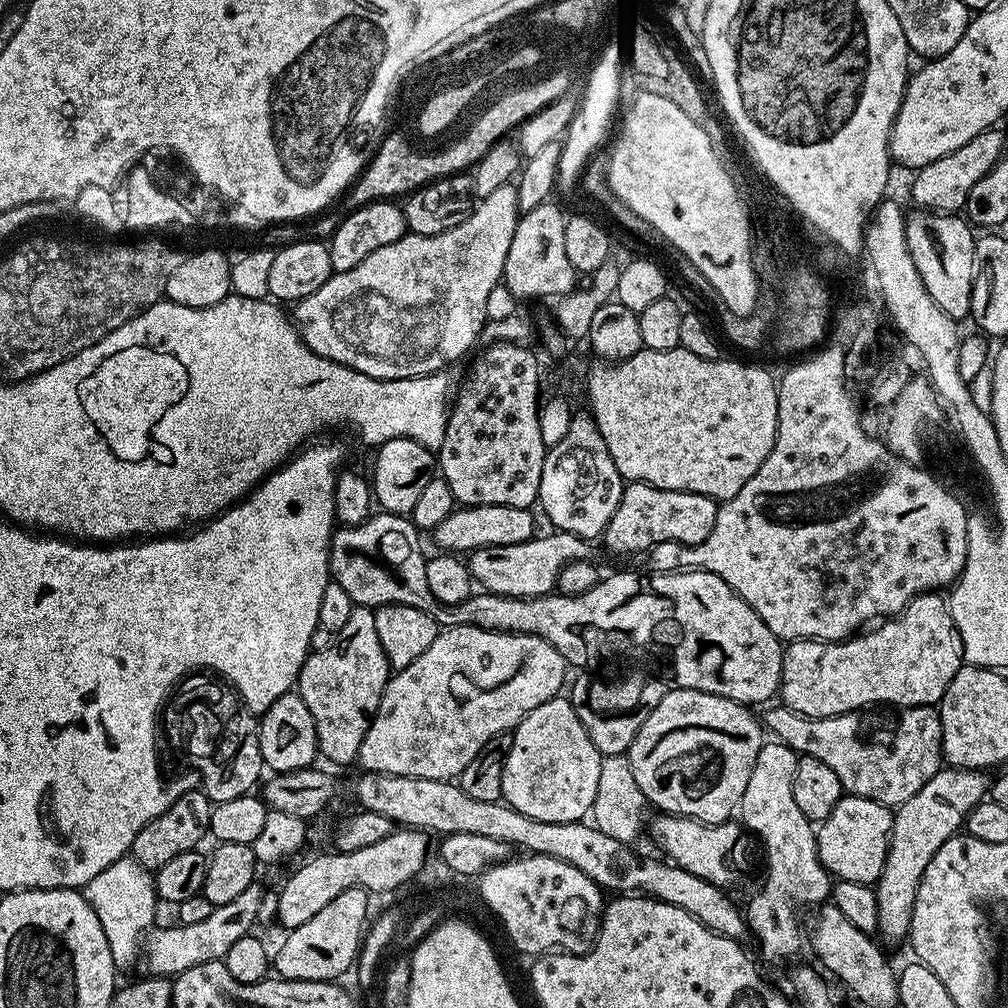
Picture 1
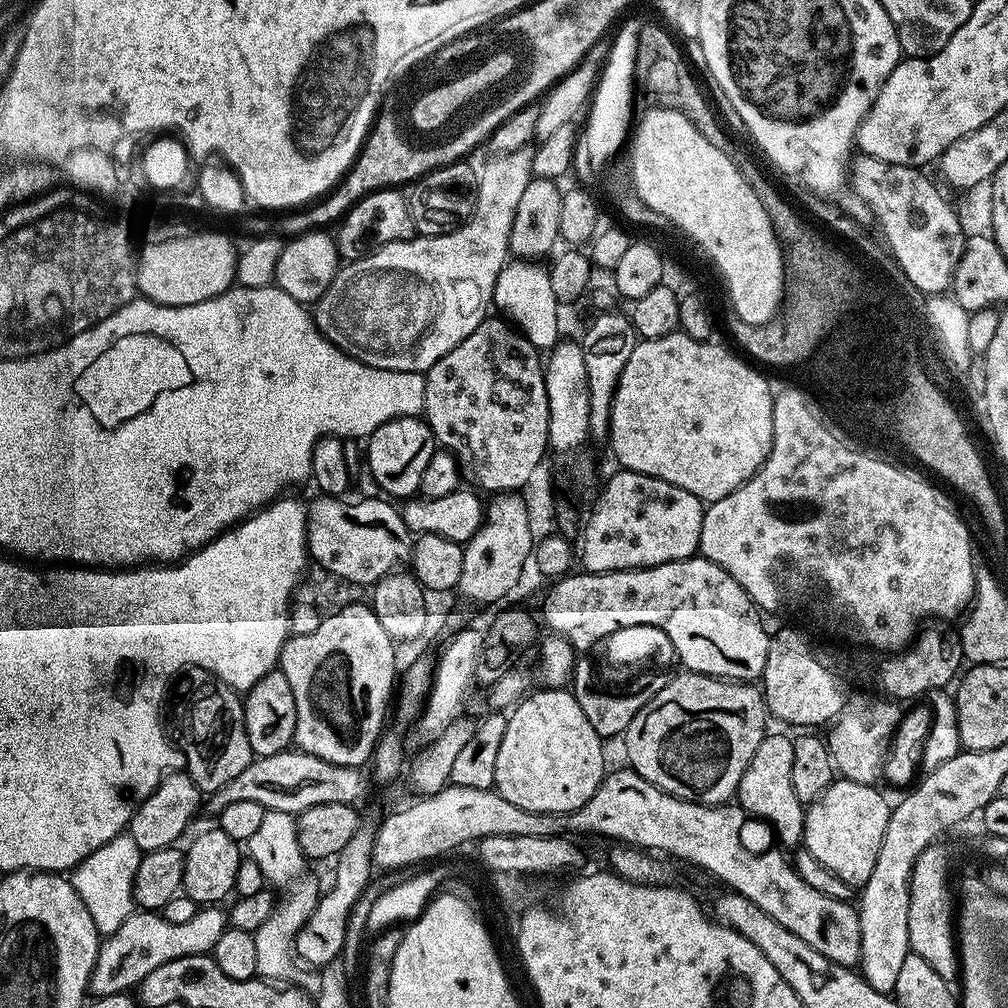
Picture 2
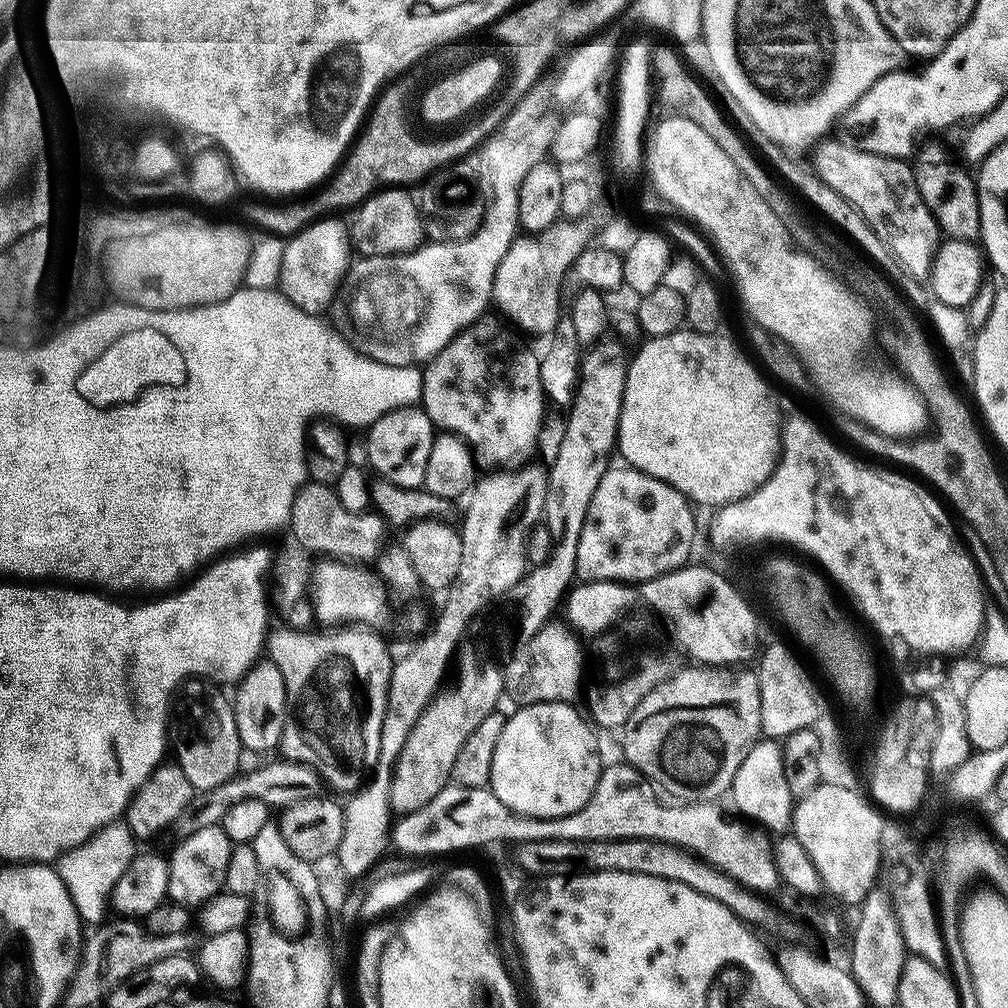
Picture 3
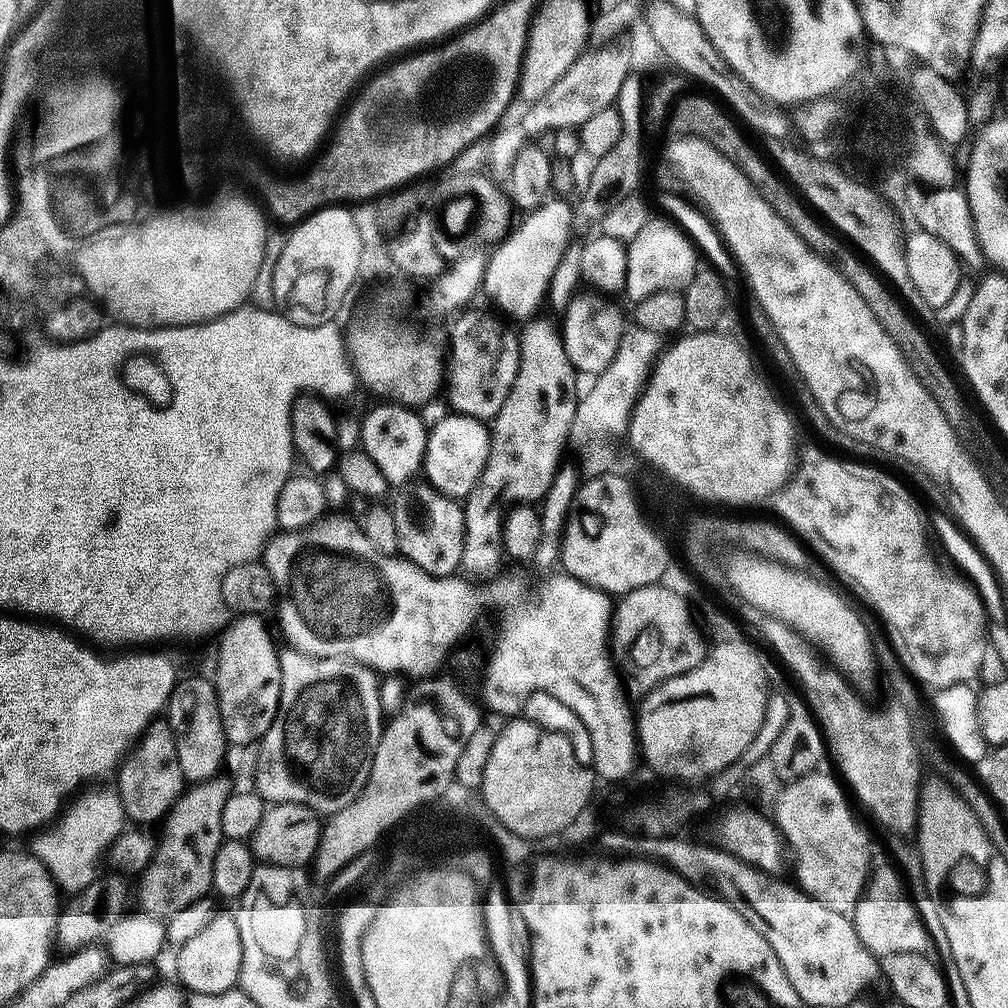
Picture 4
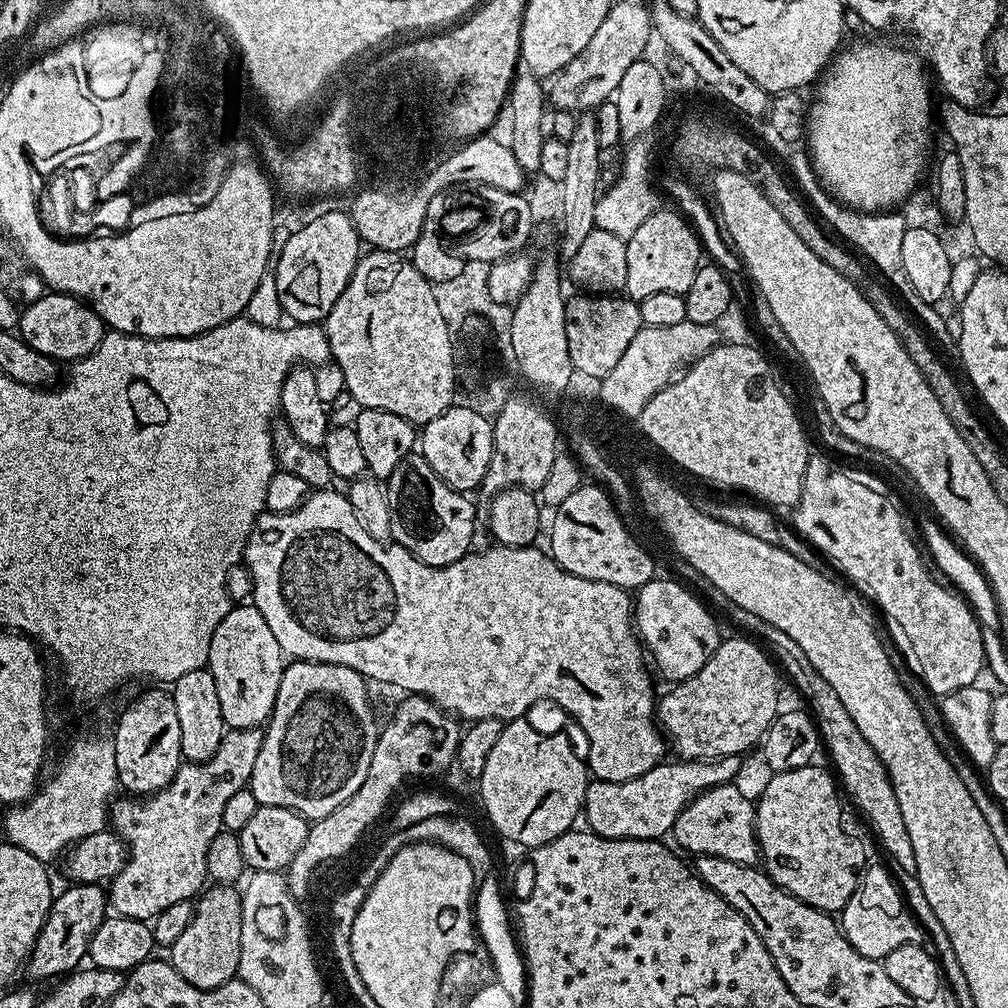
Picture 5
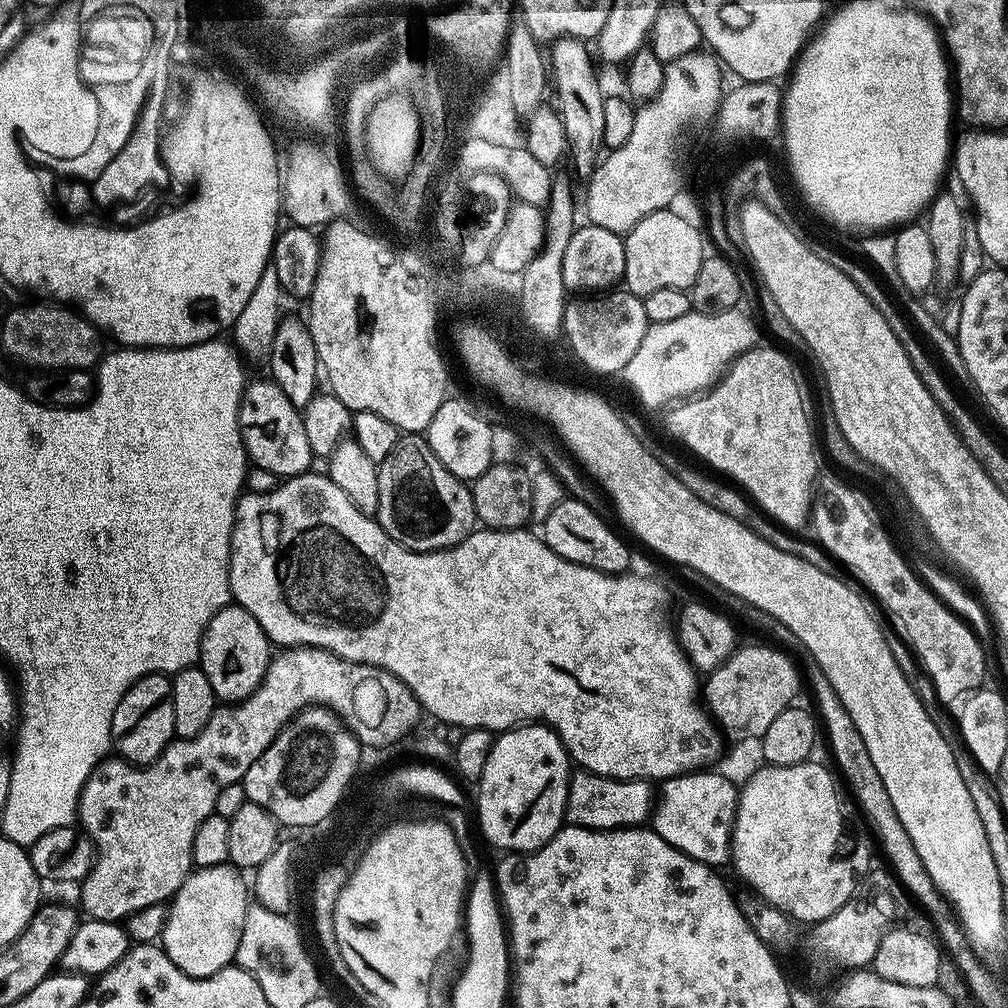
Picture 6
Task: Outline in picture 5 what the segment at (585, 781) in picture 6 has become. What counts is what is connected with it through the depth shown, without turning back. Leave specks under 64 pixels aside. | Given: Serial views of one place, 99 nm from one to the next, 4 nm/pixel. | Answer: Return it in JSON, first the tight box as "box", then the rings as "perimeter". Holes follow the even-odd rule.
{"box":[582,754,742,840],"perimeter":[[[742,754],[724,755],[717,760],[673,760],[656,764],[638,778],[626,782],[589,781],[582,809],[587,827],[611,840],[655,840],[671,833],[678,814],[696,795],[731,783],[742,768]]]}

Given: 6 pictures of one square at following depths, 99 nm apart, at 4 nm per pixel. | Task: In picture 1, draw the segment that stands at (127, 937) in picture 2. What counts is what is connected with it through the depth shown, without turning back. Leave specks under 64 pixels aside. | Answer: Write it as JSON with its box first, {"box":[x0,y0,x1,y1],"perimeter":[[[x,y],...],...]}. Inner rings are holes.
{"box":[142,882,262,978],"perimeter":[[[254,882],[238,898],[225,904],[213,907],[211,914],[202,918],[202,922],[182,924],[173,923],[173,928],[153,927],[142,940],[142,964],[148,976],[174,978],[190,966],[198,966],[198,962],[223,960],[226,950],[238,942],[238,938],[249,935],[256,924],[258,902],[262,893],[259,883]]]}

